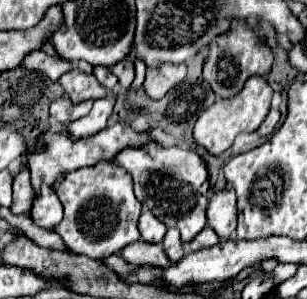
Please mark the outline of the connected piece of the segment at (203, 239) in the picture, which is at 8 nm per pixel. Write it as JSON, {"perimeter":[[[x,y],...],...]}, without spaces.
{"perimeter":[[[205,226],[197,236],[195,240],[191,240],[189,244],[183,244],[185,252],[195,252],[195,250],[201,250],[201,248],[207,248],[207,246],[215,246],[219,242],[219,236],[215,234],[213,228]]]}

